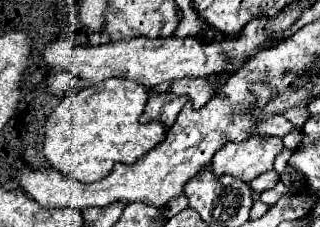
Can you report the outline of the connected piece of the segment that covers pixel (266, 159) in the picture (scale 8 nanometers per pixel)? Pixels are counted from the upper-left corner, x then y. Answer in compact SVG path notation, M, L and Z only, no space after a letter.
M251 137L241 143L225 143L211 161L215 177L231 175L241 181L253 181L261 173L273 169L273 159L281 153L283 141L279 137Z

